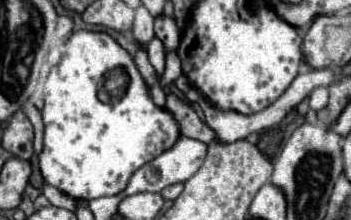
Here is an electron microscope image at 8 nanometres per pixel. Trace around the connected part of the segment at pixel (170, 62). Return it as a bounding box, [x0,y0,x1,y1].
[159,51,181,87]

